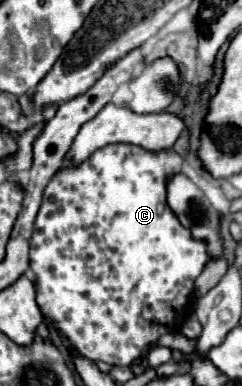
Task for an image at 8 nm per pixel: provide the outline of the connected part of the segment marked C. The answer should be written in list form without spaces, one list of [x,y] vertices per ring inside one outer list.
[[[108,144],[94,152],[84,164],[78,168],[60,168],[56,176],[50,180],[50,184],[44,190],[42,206],[38,210],[36,222],[34,222],[34,232],[30,238],[30,270],[34,274],[36,282],[36,302],[40,306],[40,312],[44,316],[44,322],[48,328],[60,332],[60,342],[66,348],[72,348],[78,356],[84,358],[94,358],[92,362],[108,362],[110,366],[130,366],[136,358],[142,358],[148,354],[152,346],[160,340],[160,336],[180,330],[184,320],[190,314],[192,308],[192,294],[194,294],[194,280],[200,276],[204,270],[206,262],[210,260],[208,248],[204,240],[192,238],[190,230],[184,228],[178,220],[178,216],[170,210],[166,202],[166,186],[170,178],[174,178],[182,170],[182,156],[170,150],[160,150],[160,152],[150,152],[134,144]]]

